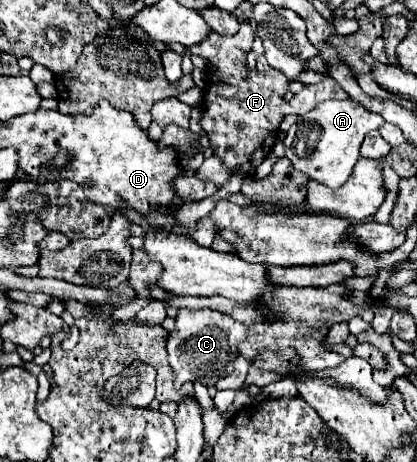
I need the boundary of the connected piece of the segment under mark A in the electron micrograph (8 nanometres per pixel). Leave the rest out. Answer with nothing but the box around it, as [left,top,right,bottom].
[283,99,385,189]

